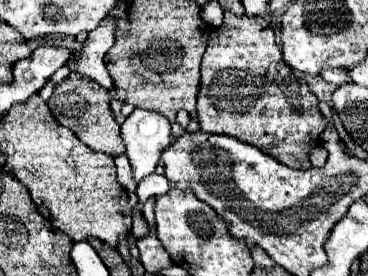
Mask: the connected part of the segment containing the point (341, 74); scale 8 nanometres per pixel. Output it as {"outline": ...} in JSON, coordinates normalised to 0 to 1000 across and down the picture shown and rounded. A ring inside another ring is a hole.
{"outline":[[[886,250],[886,257],[875,257],[875,279],[880,279],[891,301],[908,301],[908,308],[918,308],[918,315],[957,293],[940,250]]]}

